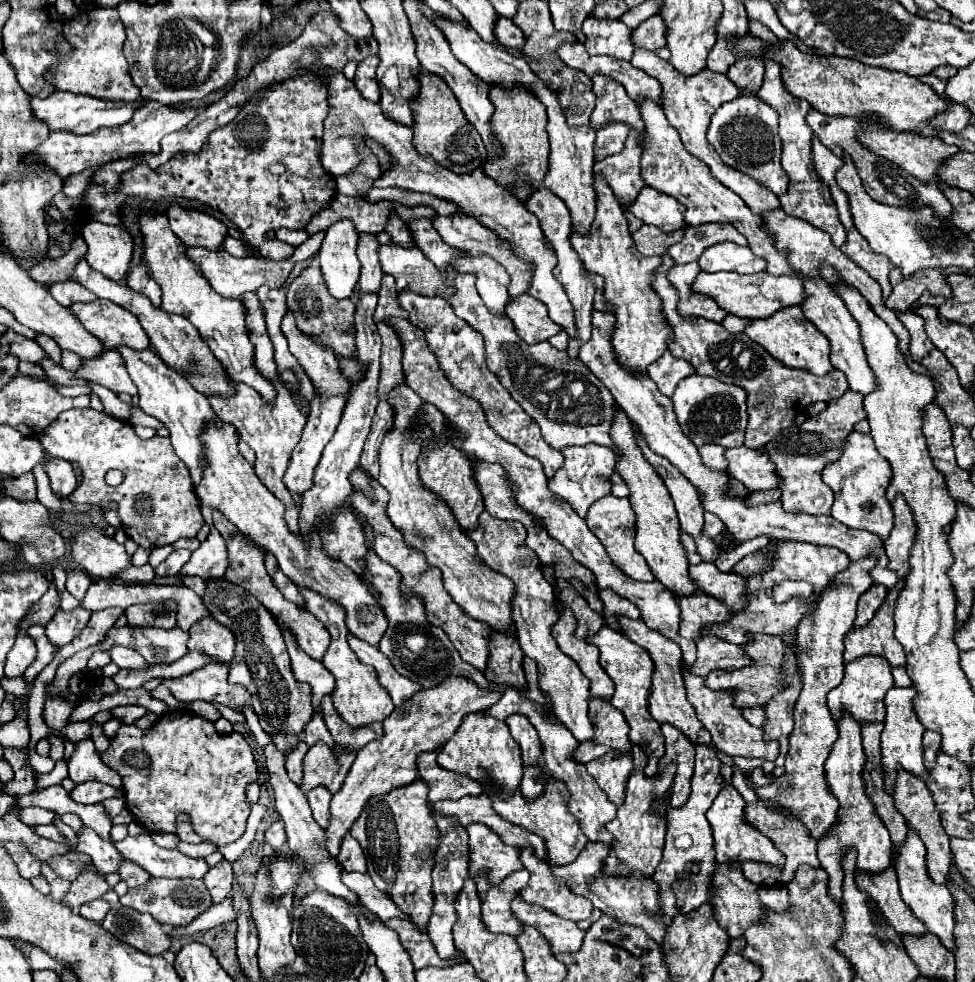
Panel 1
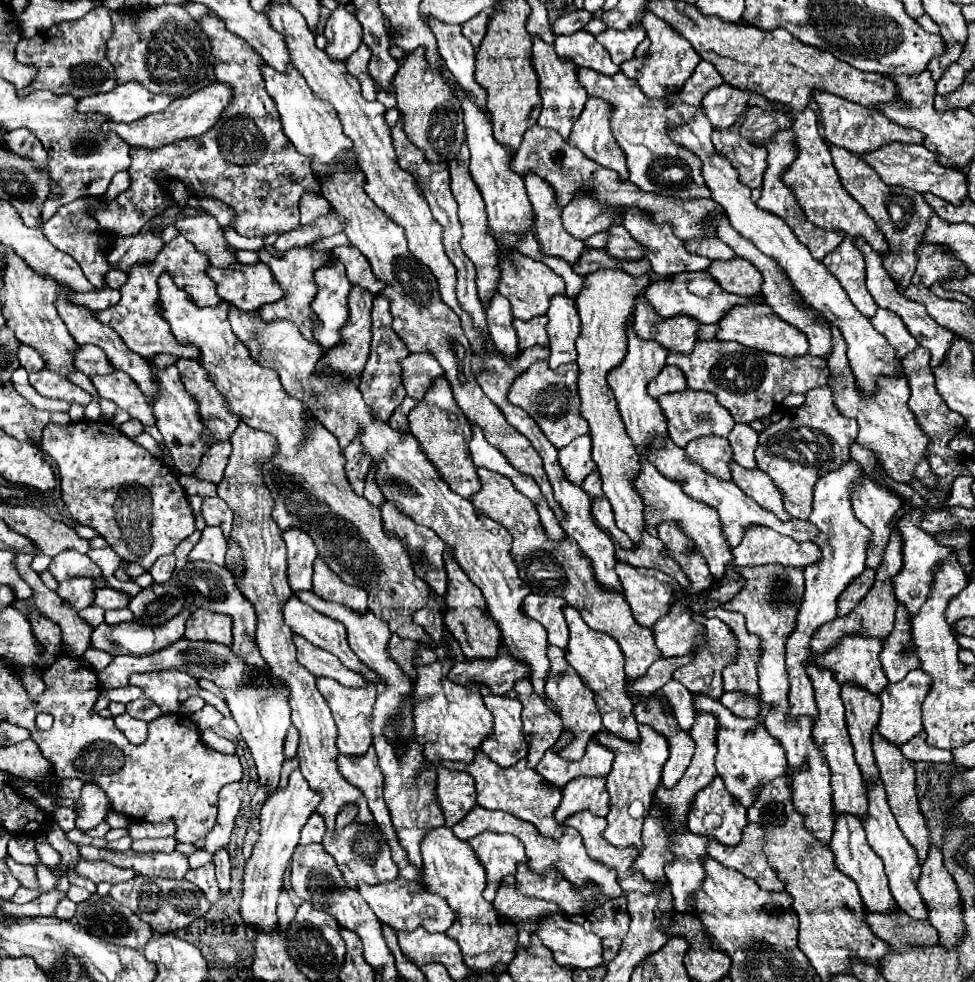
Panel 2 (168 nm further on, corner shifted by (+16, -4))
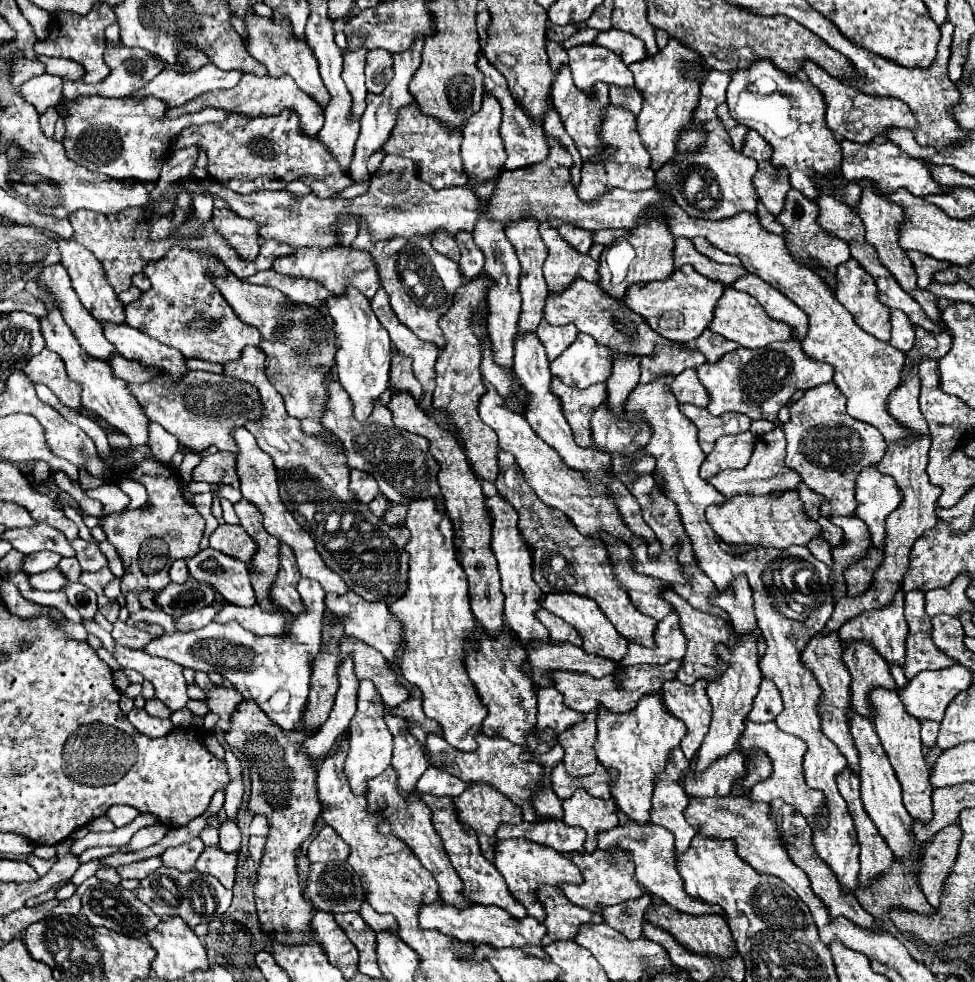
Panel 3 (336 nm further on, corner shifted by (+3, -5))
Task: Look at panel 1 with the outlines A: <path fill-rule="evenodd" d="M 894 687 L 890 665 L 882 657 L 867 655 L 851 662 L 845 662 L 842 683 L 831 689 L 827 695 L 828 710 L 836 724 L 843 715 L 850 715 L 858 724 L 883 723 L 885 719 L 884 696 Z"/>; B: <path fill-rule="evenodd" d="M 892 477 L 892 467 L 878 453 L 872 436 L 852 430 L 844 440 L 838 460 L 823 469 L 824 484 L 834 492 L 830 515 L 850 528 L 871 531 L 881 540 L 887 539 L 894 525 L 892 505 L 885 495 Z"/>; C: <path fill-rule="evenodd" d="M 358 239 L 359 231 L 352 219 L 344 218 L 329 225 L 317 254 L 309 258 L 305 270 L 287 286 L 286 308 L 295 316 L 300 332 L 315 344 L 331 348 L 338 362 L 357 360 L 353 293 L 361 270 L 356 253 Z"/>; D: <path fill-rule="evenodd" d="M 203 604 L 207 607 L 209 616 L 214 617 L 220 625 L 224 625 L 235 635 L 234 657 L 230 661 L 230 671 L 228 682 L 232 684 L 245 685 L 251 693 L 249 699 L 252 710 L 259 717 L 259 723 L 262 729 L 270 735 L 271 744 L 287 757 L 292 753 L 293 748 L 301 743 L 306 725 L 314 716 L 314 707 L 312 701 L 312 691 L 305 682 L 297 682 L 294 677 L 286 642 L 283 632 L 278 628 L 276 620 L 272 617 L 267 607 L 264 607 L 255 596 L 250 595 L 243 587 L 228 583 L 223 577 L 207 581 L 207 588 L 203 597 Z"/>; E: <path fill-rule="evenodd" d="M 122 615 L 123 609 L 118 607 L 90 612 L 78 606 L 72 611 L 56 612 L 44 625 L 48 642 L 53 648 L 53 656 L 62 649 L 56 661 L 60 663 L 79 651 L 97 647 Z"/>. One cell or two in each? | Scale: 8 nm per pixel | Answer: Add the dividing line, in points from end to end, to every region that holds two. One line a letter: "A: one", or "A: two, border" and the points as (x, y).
A: one
B: one
C: two, border (317, 254), (320, 272), (328, 292), (337, 298), (352, 298)
D: one
E: two, border (93, 612), (79, 634), (61, 648)

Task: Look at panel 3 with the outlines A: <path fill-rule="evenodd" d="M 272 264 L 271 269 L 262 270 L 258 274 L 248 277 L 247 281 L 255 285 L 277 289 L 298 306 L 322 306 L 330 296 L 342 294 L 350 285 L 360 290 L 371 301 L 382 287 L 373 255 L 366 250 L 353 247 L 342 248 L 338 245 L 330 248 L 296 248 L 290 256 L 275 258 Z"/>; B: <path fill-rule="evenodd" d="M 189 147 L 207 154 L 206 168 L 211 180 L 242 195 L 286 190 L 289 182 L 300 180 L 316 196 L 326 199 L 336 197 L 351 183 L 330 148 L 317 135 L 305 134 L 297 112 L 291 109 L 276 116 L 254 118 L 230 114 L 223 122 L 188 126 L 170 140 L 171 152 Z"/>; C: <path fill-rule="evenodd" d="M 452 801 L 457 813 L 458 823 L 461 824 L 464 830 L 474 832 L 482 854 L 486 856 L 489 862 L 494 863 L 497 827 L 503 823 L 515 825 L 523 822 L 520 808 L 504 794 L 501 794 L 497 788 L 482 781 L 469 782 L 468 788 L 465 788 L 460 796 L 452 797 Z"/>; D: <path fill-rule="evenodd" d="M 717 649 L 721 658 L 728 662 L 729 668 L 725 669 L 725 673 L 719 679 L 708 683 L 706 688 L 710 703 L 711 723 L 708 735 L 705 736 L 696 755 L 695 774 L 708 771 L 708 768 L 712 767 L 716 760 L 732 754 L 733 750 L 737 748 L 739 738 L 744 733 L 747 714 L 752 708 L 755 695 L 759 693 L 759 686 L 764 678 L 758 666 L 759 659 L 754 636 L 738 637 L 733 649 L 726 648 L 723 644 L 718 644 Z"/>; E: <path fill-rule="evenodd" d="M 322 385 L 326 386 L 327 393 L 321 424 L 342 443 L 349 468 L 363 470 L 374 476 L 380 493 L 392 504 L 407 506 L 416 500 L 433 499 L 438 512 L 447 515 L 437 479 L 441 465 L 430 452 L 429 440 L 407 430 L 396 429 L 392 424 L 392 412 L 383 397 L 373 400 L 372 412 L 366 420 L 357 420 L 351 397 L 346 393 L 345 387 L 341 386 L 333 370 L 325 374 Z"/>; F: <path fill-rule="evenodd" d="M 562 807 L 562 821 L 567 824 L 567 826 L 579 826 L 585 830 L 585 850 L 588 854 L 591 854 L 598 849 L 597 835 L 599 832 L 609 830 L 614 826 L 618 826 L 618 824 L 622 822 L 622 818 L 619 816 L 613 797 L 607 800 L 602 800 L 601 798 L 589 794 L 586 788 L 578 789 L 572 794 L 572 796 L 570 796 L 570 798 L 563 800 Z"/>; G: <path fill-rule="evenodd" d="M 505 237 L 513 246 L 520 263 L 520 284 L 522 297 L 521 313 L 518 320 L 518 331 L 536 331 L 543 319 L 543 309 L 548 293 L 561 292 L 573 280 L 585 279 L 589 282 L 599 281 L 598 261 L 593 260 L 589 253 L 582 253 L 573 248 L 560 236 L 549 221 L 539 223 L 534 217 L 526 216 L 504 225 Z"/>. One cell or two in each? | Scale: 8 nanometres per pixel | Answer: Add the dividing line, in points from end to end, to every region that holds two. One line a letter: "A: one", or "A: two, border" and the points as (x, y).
A: two, border (272, 269), (290, 277), (312, 279), (319, 282), (332, 294)
B: one
C: one
D: one
E: one
F: one
G: two, border (540, 223), (538, 232), (547, 251), (547, 255), (542, 263), (542, 274), (550, 290)

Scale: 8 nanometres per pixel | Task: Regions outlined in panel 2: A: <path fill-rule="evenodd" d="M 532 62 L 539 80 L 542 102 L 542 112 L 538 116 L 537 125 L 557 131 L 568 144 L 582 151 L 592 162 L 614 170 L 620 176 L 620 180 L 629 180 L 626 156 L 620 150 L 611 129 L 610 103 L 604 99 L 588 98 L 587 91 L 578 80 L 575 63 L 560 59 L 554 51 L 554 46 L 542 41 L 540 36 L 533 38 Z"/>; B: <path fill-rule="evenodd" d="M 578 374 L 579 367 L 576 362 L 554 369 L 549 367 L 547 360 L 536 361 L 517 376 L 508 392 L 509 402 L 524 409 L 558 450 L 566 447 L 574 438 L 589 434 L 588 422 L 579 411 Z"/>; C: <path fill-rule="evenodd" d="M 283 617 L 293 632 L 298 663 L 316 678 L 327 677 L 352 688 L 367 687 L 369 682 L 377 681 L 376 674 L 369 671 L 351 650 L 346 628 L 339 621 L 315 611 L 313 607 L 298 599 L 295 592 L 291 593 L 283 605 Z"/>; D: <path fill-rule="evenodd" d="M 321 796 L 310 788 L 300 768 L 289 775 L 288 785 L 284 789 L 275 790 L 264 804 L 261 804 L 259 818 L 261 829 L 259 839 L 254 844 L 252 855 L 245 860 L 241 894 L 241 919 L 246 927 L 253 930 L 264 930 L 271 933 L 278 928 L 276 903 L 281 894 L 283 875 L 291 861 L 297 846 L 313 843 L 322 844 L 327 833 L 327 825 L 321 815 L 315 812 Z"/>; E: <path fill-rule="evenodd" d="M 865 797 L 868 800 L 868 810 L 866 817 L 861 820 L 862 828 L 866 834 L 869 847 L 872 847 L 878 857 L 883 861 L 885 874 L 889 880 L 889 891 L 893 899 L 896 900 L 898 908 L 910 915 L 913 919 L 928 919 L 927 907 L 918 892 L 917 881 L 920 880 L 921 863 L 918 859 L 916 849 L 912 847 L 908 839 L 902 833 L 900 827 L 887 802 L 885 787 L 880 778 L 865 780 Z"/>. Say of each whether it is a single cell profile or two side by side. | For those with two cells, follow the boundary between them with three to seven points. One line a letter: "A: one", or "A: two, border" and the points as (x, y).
A: two, border (589, 98), (583, 104), (581, 113), (573, 122), (568, 140)
B: one
C: two, border (293, 634), (300, 634), (310, 642), (332, 652), (346, 666), (357, 670), (368, 682)
D: two, border (315, 812), (307, 819), (300, 831), (299, 845)
E: one

